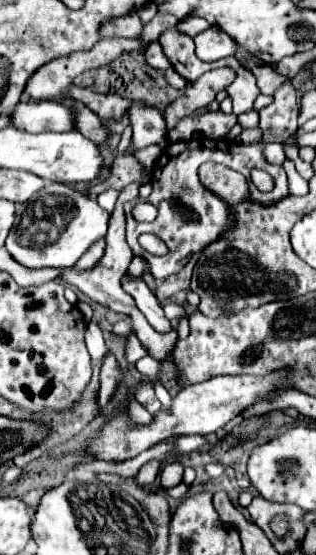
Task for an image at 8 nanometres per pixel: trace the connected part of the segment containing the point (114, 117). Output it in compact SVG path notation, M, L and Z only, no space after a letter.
M71 87L71 97L73 100L81 101L87 105L99 119L103 121L119 121L131 107L133 99L123 97L115 91L111 93L97 93L93 89L85 89L85 87Z

